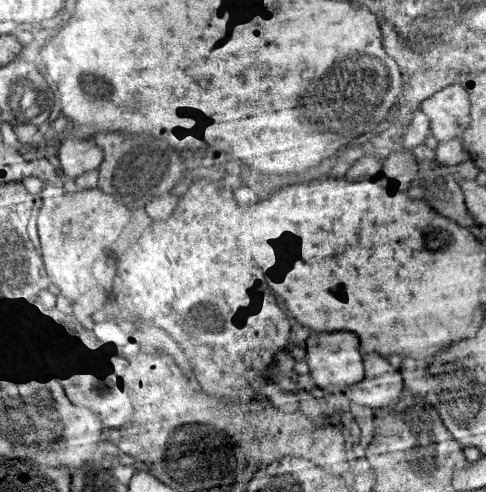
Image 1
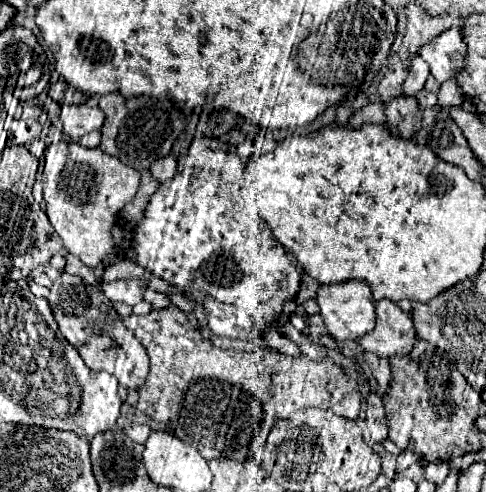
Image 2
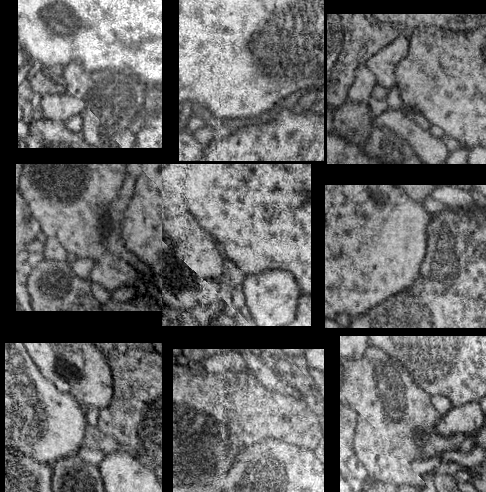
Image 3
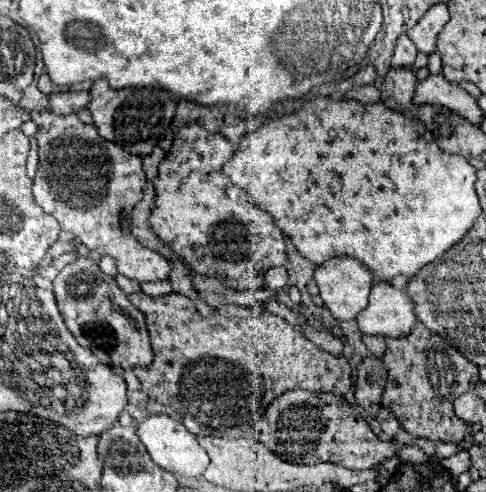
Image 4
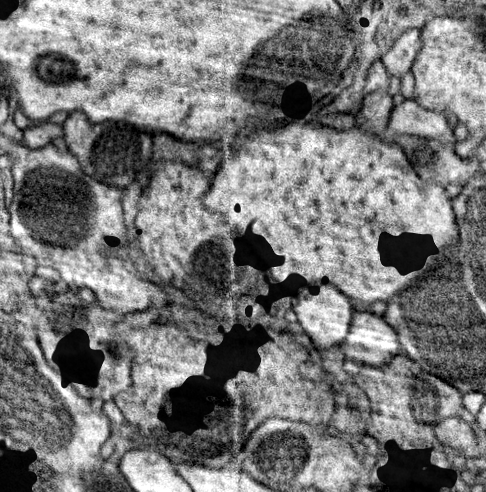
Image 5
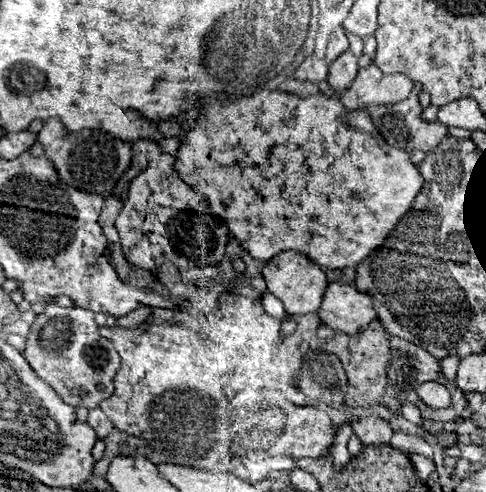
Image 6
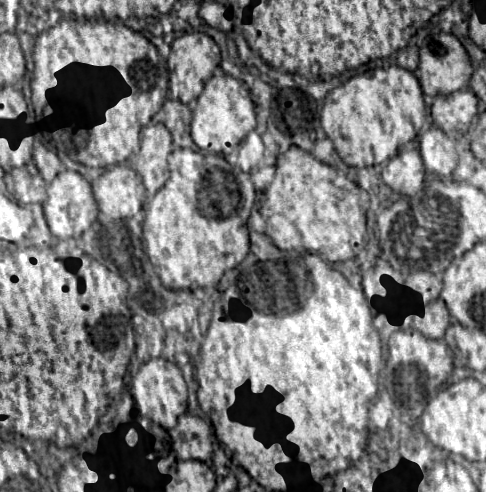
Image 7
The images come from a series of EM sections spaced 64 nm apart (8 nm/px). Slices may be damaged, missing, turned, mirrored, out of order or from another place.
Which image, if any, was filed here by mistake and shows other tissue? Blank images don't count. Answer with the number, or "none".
7

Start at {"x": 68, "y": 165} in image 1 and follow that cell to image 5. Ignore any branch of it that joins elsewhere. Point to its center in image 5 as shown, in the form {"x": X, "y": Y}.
{"x": 45, "y": 133}

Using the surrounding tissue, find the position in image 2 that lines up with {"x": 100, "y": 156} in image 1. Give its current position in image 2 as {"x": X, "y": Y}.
{"x": 102, "y": 117}

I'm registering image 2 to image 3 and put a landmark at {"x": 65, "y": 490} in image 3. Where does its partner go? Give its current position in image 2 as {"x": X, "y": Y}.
{"x": 108, "y": 472}

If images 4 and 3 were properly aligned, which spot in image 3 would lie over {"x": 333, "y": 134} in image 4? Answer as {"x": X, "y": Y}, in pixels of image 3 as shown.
{"x": 299, "y": 144}

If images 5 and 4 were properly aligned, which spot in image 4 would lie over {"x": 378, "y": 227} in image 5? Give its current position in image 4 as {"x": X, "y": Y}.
{"x": 400, "y": 200}

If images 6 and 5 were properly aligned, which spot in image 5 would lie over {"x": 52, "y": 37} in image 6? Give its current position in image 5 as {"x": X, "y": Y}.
{"x": 80, "y": 29}

